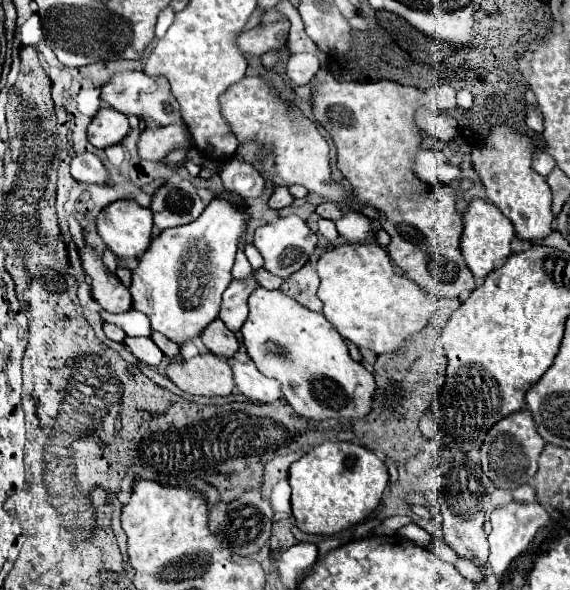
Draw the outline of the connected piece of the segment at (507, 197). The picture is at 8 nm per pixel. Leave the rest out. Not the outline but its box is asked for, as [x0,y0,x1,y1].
[471,125,551,239]

